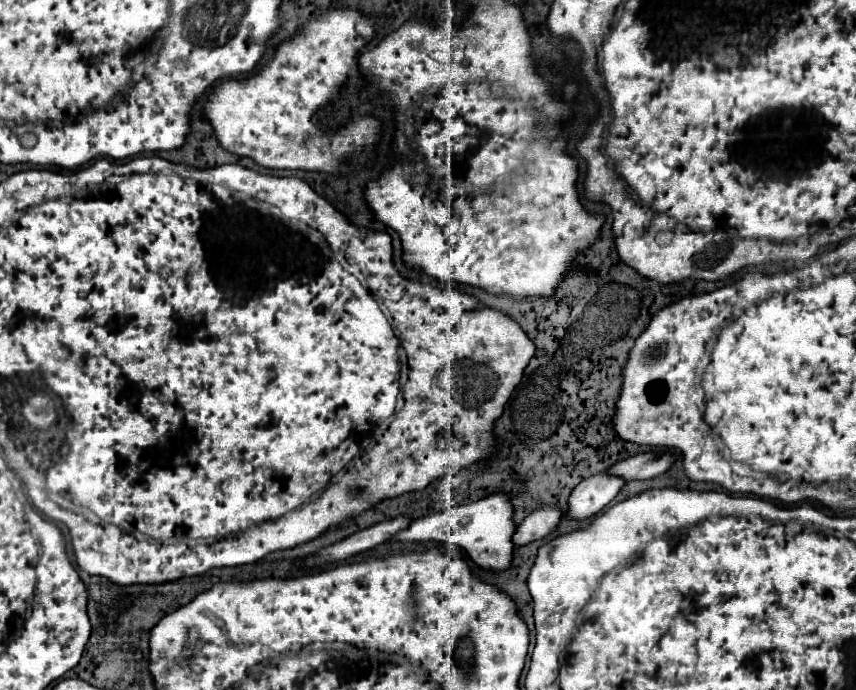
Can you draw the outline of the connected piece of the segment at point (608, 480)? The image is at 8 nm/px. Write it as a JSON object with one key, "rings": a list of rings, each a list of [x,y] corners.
{"rings":[[[606,473],[584,479],[568,497],[568,519],[584,521],[598,515],[618,495],[622,485],[622,479],[608,477]]]}

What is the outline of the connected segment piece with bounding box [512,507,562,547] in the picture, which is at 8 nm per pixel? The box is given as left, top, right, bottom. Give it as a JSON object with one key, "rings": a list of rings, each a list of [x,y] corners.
{"rings":[[[540,507],[534,511],[530,517],[526,517],[518,527],[512,537],[512,543],[522,547],[532,541],[544,539],[546,535],[554,533],[558,521],[560,521],[560,507]]]}

